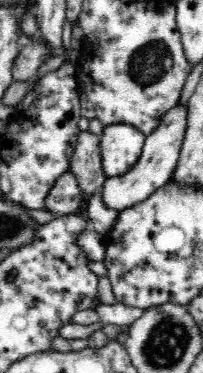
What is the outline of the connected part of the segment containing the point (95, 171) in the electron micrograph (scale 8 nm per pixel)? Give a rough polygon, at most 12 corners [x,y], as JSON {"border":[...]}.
{"border":[[81,131],[70,170],[85,196],[107,180],[100,135]]}

